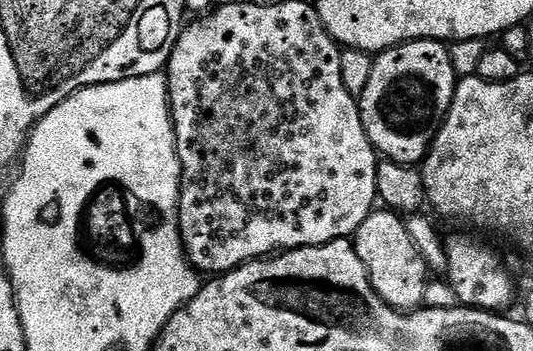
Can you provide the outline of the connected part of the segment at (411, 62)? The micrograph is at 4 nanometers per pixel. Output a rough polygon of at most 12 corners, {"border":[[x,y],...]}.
{"border":[[441,41],[377,54],[357,98],[375,153],[417,166],[455,84]]}

